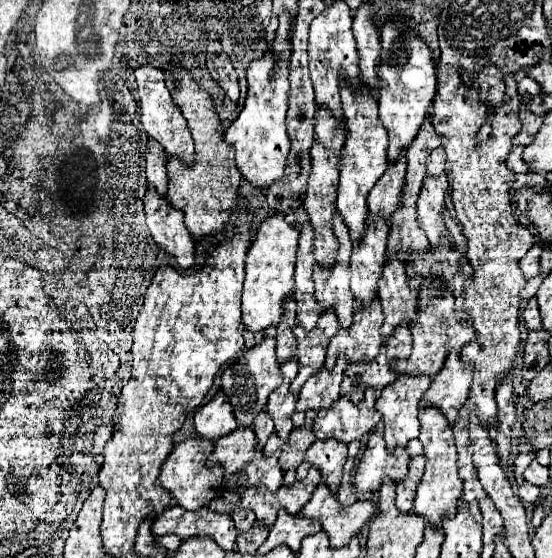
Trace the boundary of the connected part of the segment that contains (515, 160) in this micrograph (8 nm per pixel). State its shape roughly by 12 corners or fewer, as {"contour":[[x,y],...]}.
{"contour":[[513,146],[507,168],[515,174],[527,172],[521,158],[525,146]]}

